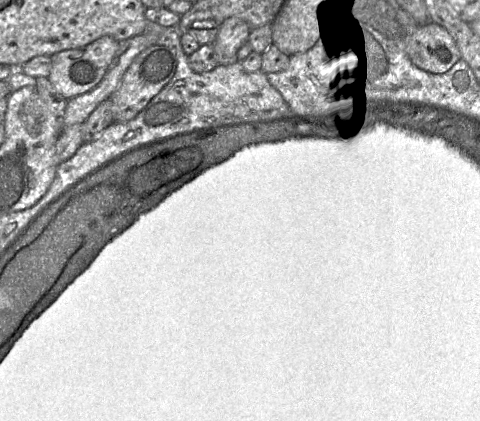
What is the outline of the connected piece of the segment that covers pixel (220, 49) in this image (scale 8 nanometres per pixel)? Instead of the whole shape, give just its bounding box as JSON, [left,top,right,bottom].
[213,17,250,65]

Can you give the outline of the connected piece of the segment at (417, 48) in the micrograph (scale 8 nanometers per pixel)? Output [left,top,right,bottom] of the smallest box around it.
[406,22,461,74]

